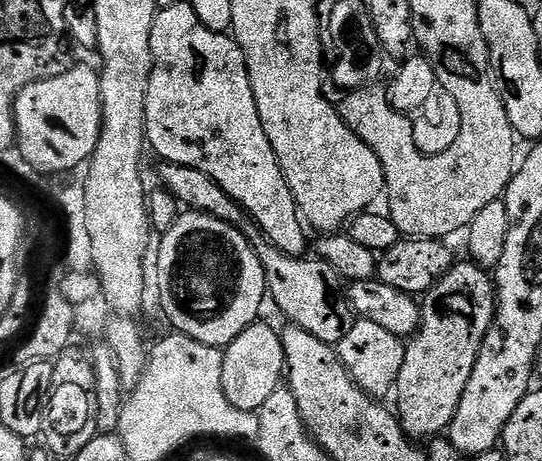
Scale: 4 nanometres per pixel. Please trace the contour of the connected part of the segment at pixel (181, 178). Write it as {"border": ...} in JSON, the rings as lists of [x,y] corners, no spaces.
{"border":[[[160,162],[158,166],[158,182],[166,187],[184,208],[216,215],[230,227],[236,227],[251,242],[261,265],[267,268],[270,302],[273,301],[279,306],[279,311],[287,318],[288,324],[305,329],[305,333],[313,333],[317,341],[325,341],[332,345],[337,345],[343,340],[345,333],[353,329],[357,316],[351,306],[345,281],[337,273],[337,269],[333,269],[333,265],[318,257],[281,253],[272,243],[264,240],[262,231],[255,224],[255,220],[244,211],[242,205],[233,201],[233,197],[229,197],[229,193],[225,193],[225,189],[221,189],[217,181],[205,177],[205,173],[176,163]]]}

